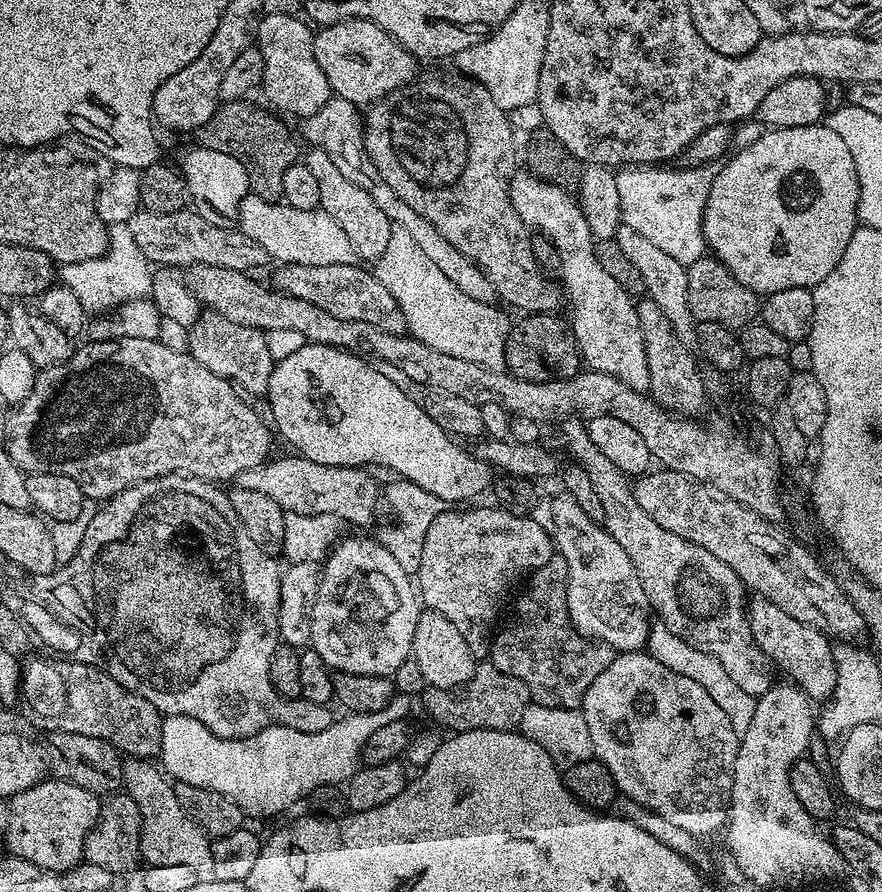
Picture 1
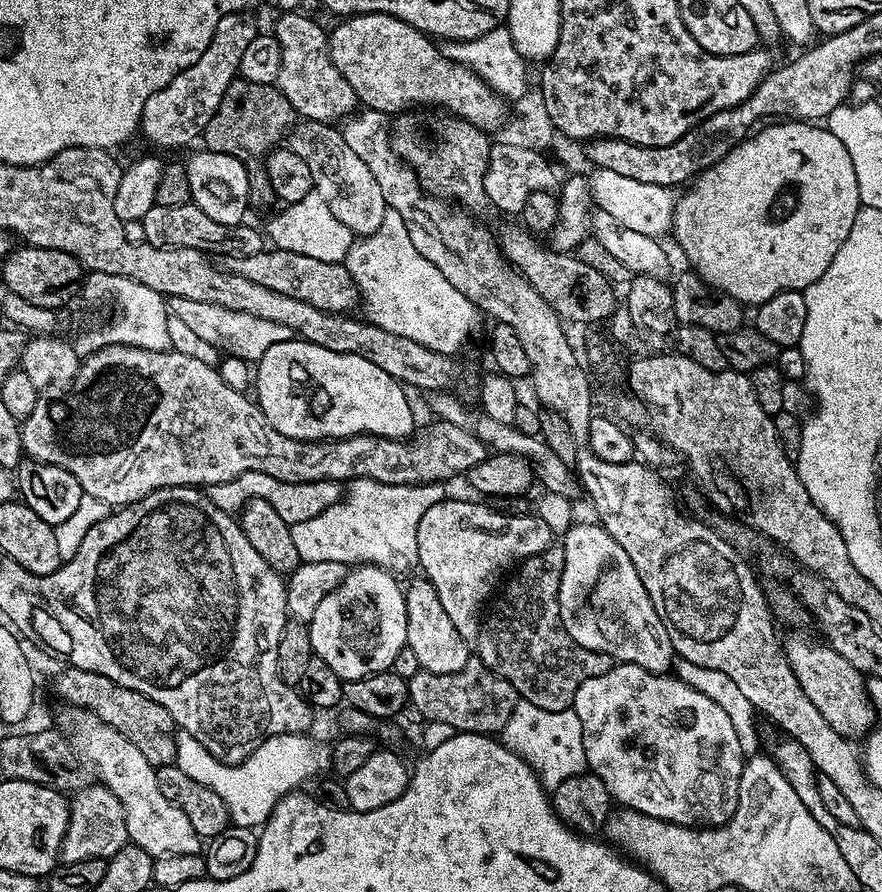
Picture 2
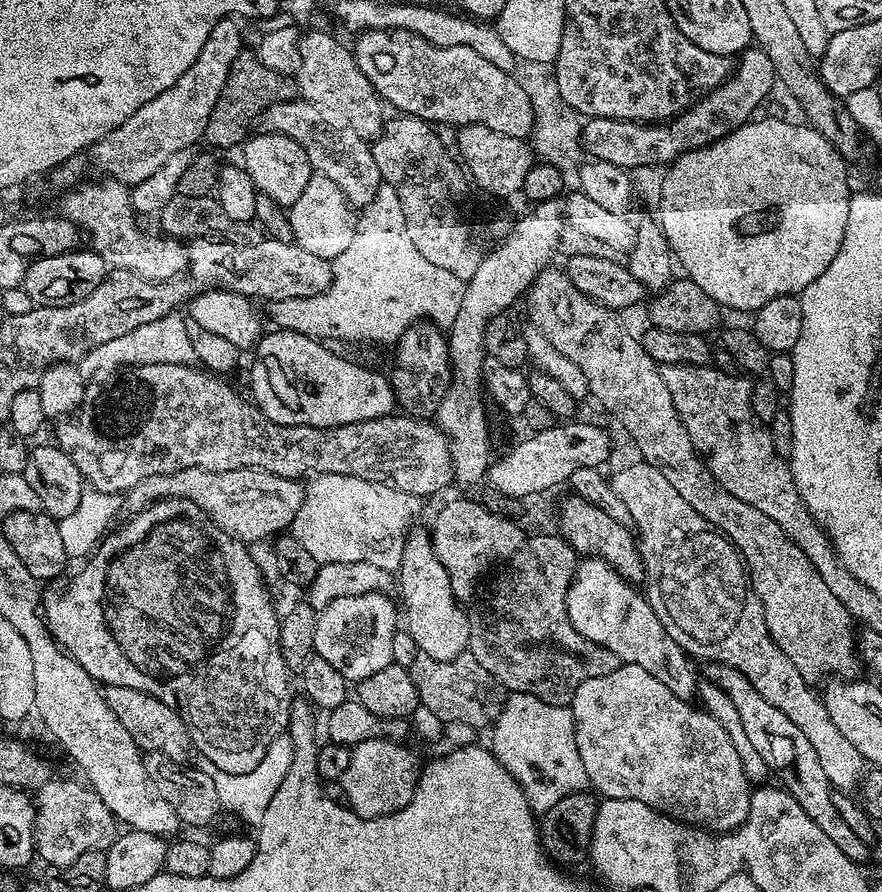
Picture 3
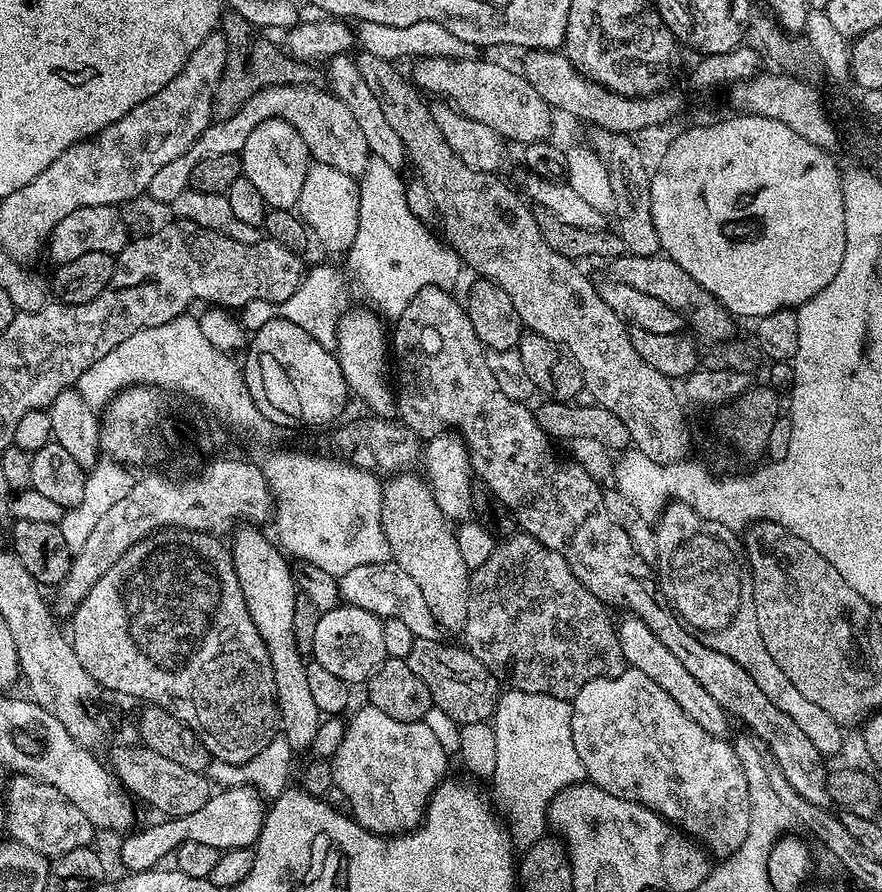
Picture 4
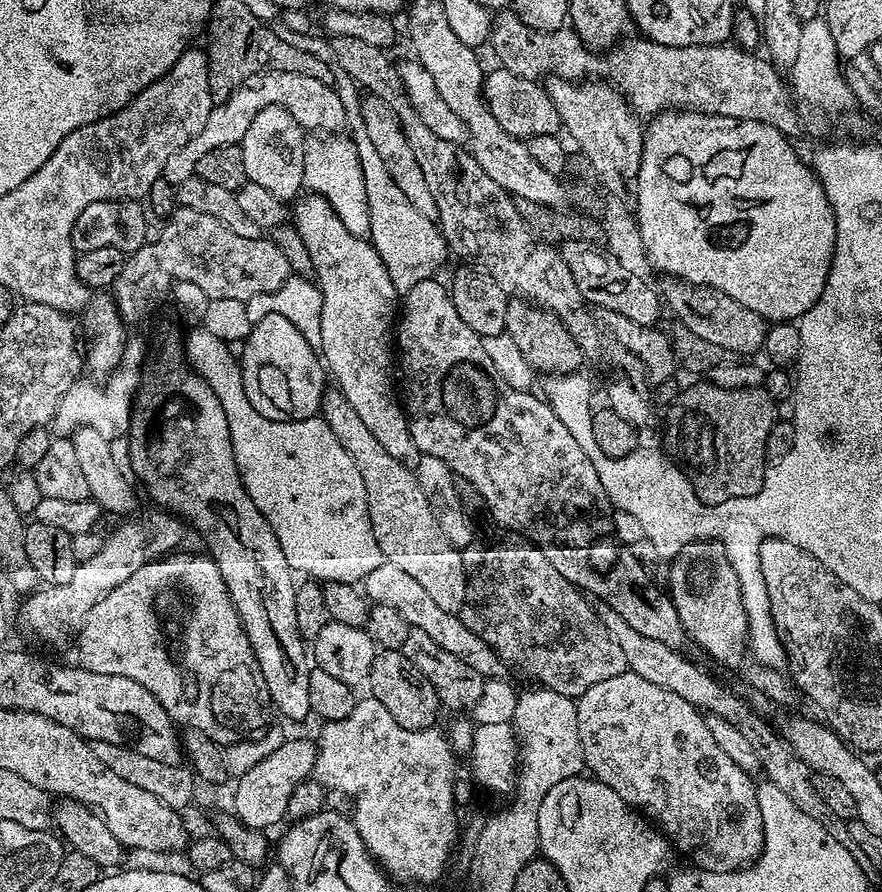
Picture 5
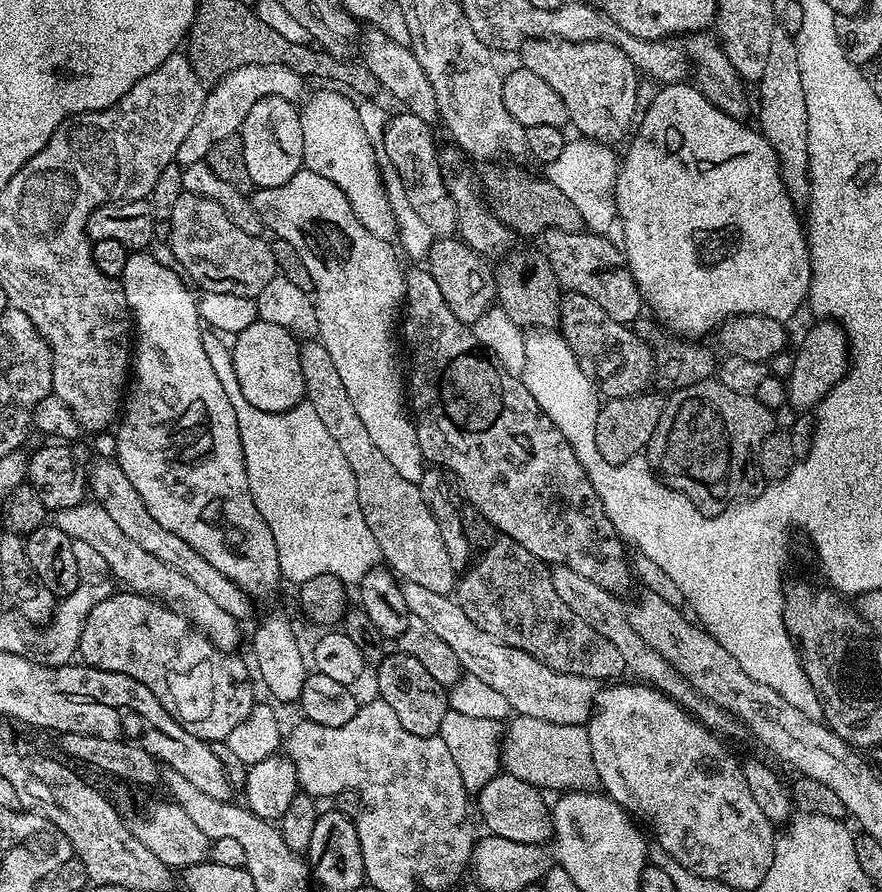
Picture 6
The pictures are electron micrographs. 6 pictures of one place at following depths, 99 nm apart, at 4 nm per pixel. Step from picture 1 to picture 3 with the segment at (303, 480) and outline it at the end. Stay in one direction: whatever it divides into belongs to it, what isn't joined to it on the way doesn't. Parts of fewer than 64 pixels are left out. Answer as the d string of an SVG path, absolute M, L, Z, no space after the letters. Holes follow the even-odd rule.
M187 468L174 474L160 474L138 482L126 494L126 504L132 510L147 508L155 500L189 500L194 502L233 540L255 546L259 540L284 534L291 529L294 518L304 501L305 485L299 480L287 480L257 468L239 468L225 472L211 472L201 468Z

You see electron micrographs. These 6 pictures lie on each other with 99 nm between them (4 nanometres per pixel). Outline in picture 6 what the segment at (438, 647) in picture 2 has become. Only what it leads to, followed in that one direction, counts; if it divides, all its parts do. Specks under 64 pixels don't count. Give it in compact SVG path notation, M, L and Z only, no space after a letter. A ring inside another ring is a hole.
M319 342L301 343L300 357L307 403L314 406L322 426L330 430L330 438L334 438L346 462L350 462L350 470L354 470L358 502L366 518L366 526L370 526L370 534L374 534L374 542L378 542L383 563L401 581L434 590L434 594L452 596L458 583L458 569L452 564L450 554L446 554L442 534L438 534L438 522L434 522L419 484L406 482L406 478L394 470L386 454L382 454L382 450L378 450L378 445L371 440L366 425L354 410L354 402L350 402L350 394L346 394L346 385L342 383L326 346Z

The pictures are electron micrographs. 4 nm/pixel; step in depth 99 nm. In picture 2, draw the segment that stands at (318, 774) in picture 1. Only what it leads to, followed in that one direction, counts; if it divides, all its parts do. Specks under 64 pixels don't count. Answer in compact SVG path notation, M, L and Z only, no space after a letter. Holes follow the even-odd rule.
M177 731L175 733L175 765L182 770L182 774L187 774L188 777L194 778L194 782L202 782L202 786L210 786L210 790L214 790L214 794L218 794L218 798L222 798L222 802L226 802L229 821L235 827L256 830L268 821L270 814L274 810L274 806L283 796L288 795L289 792L295 792L301 786L304 786L304 783L319 770L320 752L318 749L312 748L310 737L311 735L299 732L271 736L263 740L240 763L226 764L223 760L214 758L214 754L210 754L210 750L206 750L206 746L202 746L202 742L198 742L198 738L194 738L189 732Z

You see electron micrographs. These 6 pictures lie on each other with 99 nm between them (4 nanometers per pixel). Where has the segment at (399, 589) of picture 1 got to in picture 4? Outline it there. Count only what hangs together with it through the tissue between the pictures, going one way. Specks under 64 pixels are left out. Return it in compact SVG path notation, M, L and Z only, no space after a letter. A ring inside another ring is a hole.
M338 606L329 612L321 612L318 627L314 629L311 655L315 663L326 666L326 670L330 670L350 686L356 686L359 680L367 681L387 657L383 624L381 617L361 608Z

